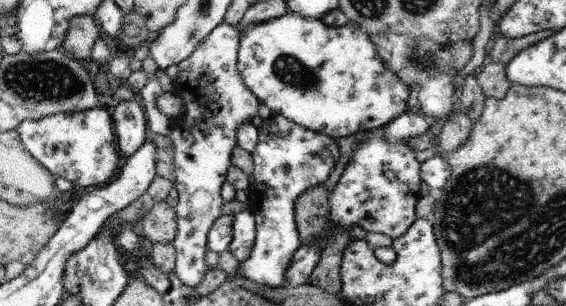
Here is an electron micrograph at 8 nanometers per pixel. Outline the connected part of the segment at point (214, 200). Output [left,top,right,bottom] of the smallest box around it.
[169,22,260,289]

